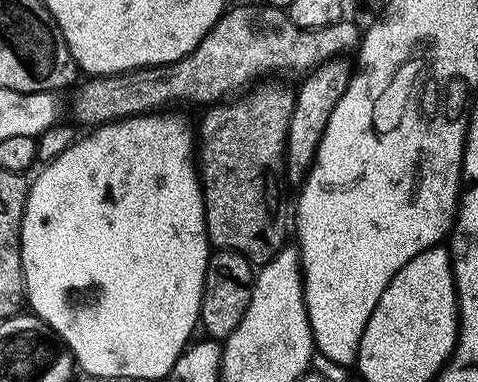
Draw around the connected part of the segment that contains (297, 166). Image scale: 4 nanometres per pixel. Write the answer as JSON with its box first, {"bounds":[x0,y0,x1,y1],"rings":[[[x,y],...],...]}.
{"bounds":[284,56,352,186],"rings":[[[342,56],[329,58],[327,62],[322,62],[315,66],[313,70],[305,75],[306,78],[302,82],[302,87],[297,87],[292,120],[289,122],[289,136],[286,141],[286,169],[284,171],[287,181],[294,183],[294,186],[301,185],[310,167],[313,166],[315,152],[318,150],[319,140],[322,139],[324,128],[327,127],[328,117],[331,115],[332,108],[340,100],[340,96],[344,94],[350,83],[350,75],[352,66],[346,63],[347,59]]]}

